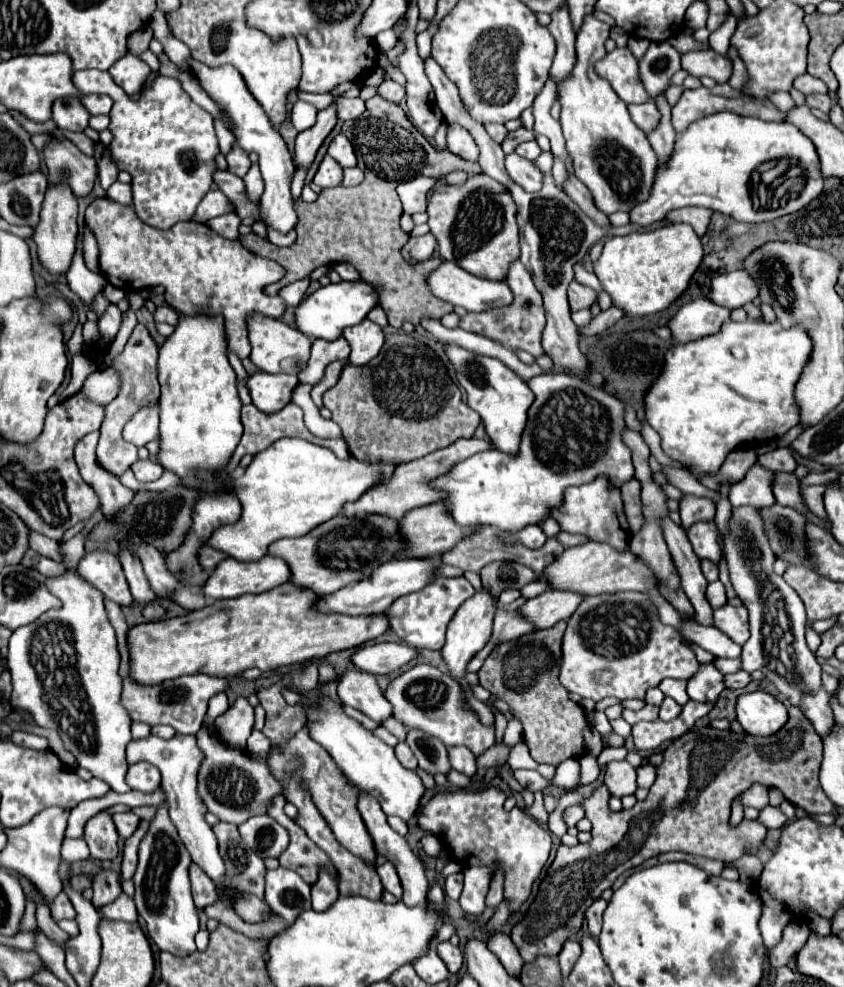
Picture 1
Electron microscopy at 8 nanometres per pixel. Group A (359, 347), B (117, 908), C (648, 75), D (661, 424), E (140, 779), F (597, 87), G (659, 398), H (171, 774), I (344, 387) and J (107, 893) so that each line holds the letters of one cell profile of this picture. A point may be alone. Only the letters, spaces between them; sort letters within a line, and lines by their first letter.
A
B
C
D G
E
F
H
I
J

